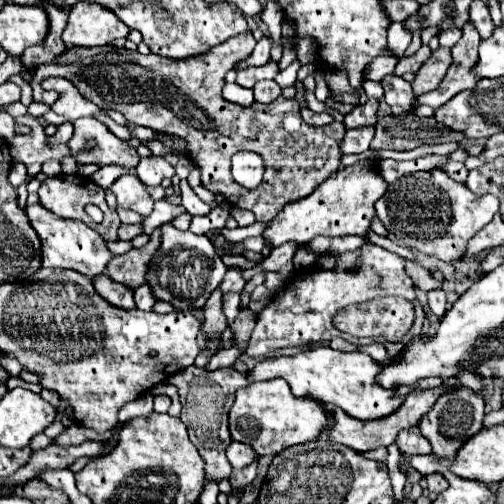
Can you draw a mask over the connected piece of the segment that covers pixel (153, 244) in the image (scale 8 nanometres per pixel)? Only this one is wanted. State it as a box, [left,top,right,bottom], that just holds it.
[107,228,161,288]

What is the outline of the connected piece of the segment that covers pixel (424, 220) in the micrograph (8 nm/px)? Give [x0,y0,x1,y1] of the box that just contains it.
[375,170,499,262]

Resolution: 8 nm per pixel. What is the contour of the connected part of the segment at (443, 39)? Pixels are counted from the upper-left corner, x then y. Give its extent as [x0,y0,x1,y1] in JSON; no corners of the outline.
[439,28,462,47]

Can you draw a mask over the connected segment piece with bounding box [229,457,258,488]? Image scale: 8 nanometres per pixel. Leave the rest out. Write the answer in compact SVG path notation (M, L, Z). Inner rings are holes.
M258 457L248 466L241 470L233 469L231 477L229 478L233 488L244 488L251 484L256 476L258 469Z

